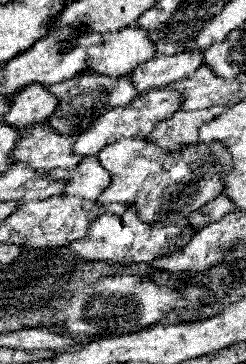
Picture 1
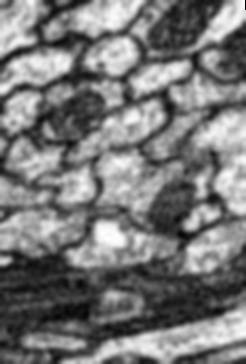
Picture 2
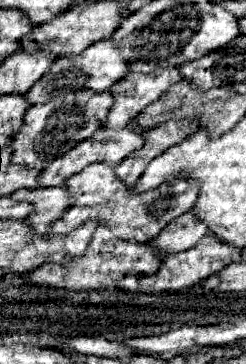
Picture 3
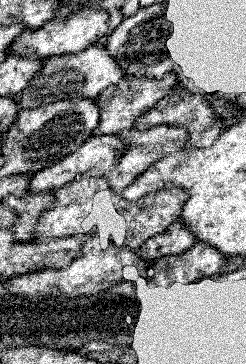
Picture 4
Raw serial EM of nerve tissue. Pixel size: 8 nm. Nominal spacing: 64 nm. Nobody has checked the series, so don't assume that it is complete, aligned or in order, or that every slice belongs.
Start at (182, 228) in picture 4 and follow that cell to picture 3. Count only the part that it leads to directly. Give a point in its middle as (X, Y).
(182, 234)

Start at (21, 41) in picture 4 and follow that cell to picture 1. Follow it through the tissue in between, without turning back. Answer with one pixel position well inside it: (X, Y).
(126, 0)

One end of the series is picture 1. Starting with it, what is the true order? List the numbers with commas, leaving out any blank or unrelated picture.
1, 2, 3, 4

